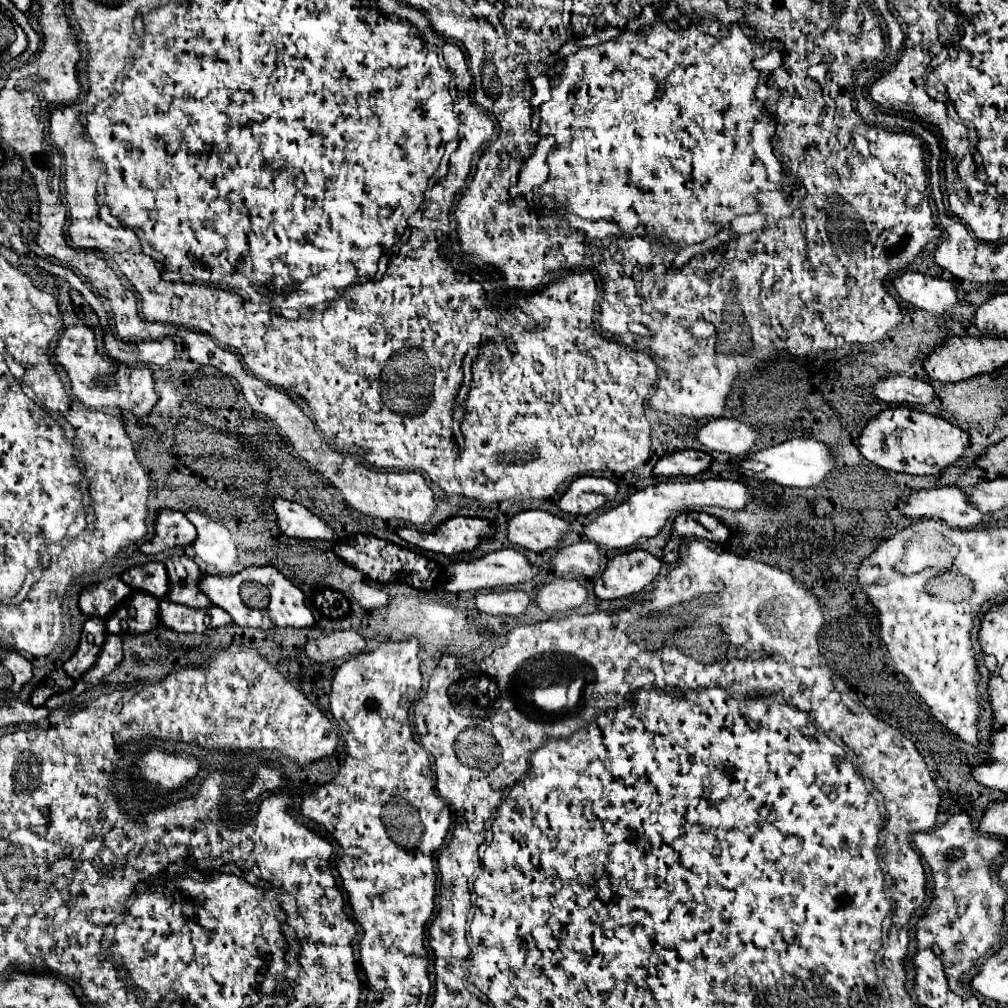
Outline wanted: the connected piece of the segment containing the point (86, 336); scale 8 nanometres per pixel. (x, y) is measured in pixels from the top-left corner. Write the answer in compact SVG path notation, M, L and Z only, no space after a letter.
M72 324L64 330L58 348L56 348L56 362L62 364L72 380L72 394L80 400L86 408L92 410L122 410L132 412L136 418L150 416L154 402L158 400L154 390L154 376L150 368L132 368L132 366L118 366L116 362L96 354L96 334L86 324Z

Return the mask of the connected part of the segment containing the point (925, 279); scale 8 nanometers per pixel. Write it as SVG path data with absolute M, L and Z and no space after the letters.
M906 272L896 276L892 284L902 300L934 316L944 316L944 312L958 304L954 286L940 278L932 278L920 272Z

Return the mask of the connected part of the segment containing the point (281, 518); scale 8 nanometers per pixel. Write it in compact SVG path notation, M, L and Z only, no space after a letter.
M282 498L274 500L274 512L278 516L278 526L292 538L306 538L306 540L328 540L338 542L340 536L332 530L322 518L306 510L296 502L288 502Z

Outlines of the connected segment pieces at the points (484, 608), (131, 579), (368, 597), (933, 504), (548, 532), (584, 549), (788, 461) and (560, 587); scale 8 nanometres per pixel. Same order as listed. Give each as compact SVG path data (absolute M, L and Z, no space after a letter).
M502 590L502 592L486 592L476 596L476 608L484 614L504 614L516 616L528 610L532 598L522 590Z
M148 562L144 566L136 566L122 574L122 580L128 582L134 590L156 596L158 600L168 596L168 572L162 562Z
M364 582L352 584L350 590L352 590L354 600L356 600L362 608L366 608L366 610L376 610L376 608L388 606L388 602L390 602L390 598L388 598L386 592L374 588L374 586L370 586L370 584L364 584Z
M956 486L930 488L914 492L904 508L906 516L912 518L934 518L944 520L950 528L972 528L984 520L984 512Z
M526 510L508 522L508 540L532 552L556 548L572 524L544 510Z
M580 542L574 546L560 548L552 558L552 568L558 574L572 574L576 578L592 580L600 570L600 548L594 542Z
M792 438L778 446L758 450L750 458L740 462L740 474L744 476L756 476L762 482L774 482L780 486L792 486L792 488L812 488L818 486L820 480L826 478L836 466L836 456L832 454L832 448L826 446L820 440L812 438Z
M554 578L552 582L540 586L540 592L536 596L536 604L548 616L578 608L586 600L588 600L588 590L582 584L578 584L576 580L560 580L560 578Z

